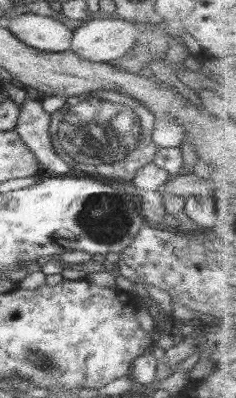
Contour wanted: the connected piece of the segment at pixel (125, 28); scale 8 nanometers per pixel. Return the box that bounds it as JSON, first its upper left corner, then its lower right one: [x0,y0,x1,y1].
[71,18,141,64]

